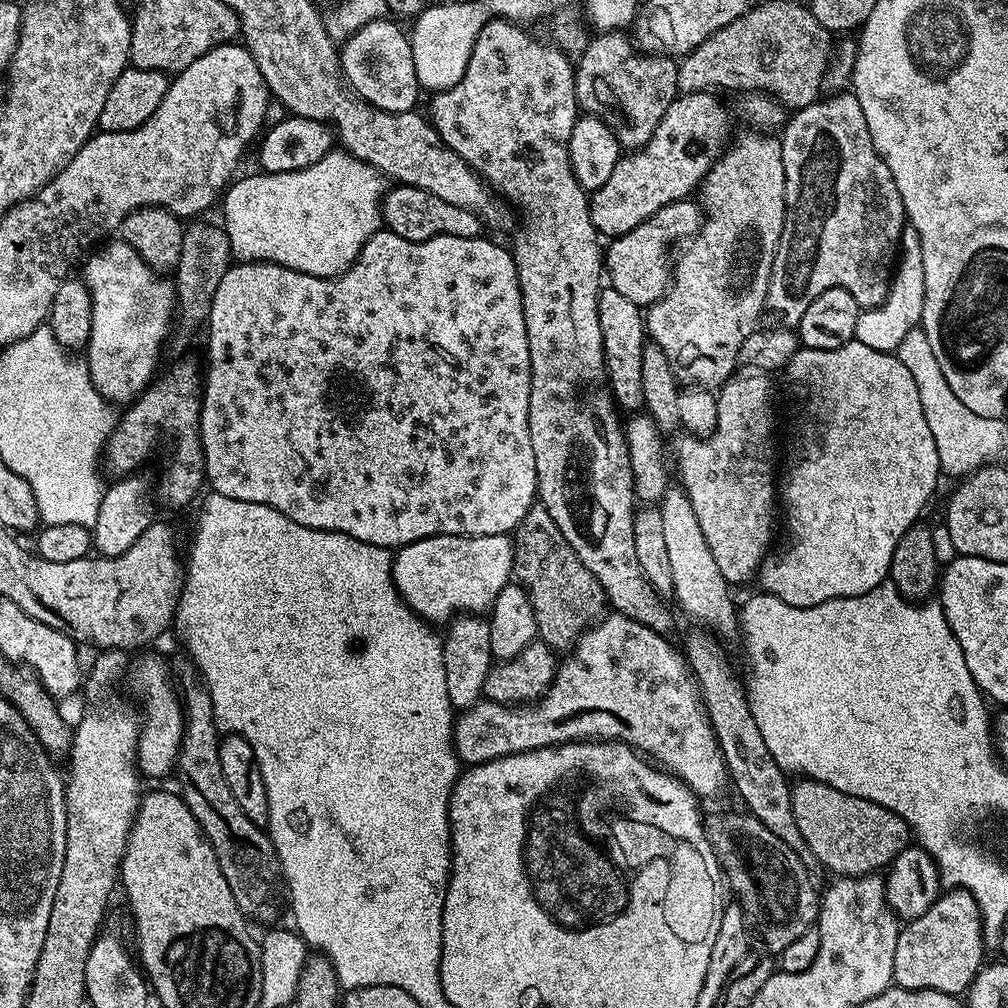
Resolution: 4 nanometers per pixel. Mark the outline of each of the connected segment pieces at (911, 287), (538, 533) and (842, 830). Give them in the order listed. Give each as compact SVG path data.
M908 226L900 236L898 259L894 265L892 285L888 288L886 298L876 308L861 311L855 340L870 346L870 350L895 353L906 334L918 328L925 298L926 277L922 271L922 242L918 242L918 234Z
M539 502L532 505L526 518L522 518L516 527L514 572L528 589L536 619L536 634L545 649L557 648L560 654L567 653L581 634L605 615L606 601L598 578L582 566L578 554L574 554L562 530L558 530L554 518L550 518Z
M807 778L797 779L790 789L794 822L798 822L798 830L802 838L806 838L806 846L814 850L814 858L818 858L820 868L829 868L833 877L879 873L891 865L903 848L909 847L907 822L878 802L851 796L842 790L834 790L834 786Z

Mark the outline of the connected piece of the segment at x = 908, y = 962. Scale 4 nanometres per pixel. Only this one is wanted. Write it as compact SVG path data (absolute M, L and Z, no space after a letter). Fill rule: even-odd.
M953 888L936 897L936 900L918 918L907 921L898 934L898 946L894 946L894 974L892 979L895 987L910 990L938 990L942 994L959 997L967 993L976 973L980 971L984 960L984 917L980 915L978 902L972 893L964 888Z

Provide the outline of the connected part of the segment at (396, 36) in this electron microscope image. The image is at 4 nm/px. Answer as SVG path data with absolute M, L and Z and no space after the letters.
M392 18L371 20L347 37L339 49L340 69L348 87L366 102L384 111L411 112L417 107L416 99L422 96L422 89L414 70L409 33L395 22Z

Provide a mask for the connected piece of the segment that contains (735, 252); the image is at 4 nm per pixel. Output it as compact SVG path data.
M752 130L749 133L749 136L738 137L739 135L737 135L734 142L729 143L728 147L721 152L710 171L700 181L698 187L698 203L702 209L700 230L695 236L691 237L690 243L687 245L687 247L689 246L688 253L677 264L675 261L668 291L665 292L661 300L654 301L646 312L646 332L650 337L651 343L662 346L662 354L666 354L666 358L670 360L673 368L678 370L679 375L683 379L684 376L688 379L685 381L691 382L696 386L719 386L729 376L733 375L734 369L738 364L740 351L742 350L742 342L746 342L748 335L756 331L758 325L761 323L760 315L765 315L772 263L774 262L776 247L782 238L782 230L784 229L786 170L782 166L782 146L775 135L765 134L759 130Z

